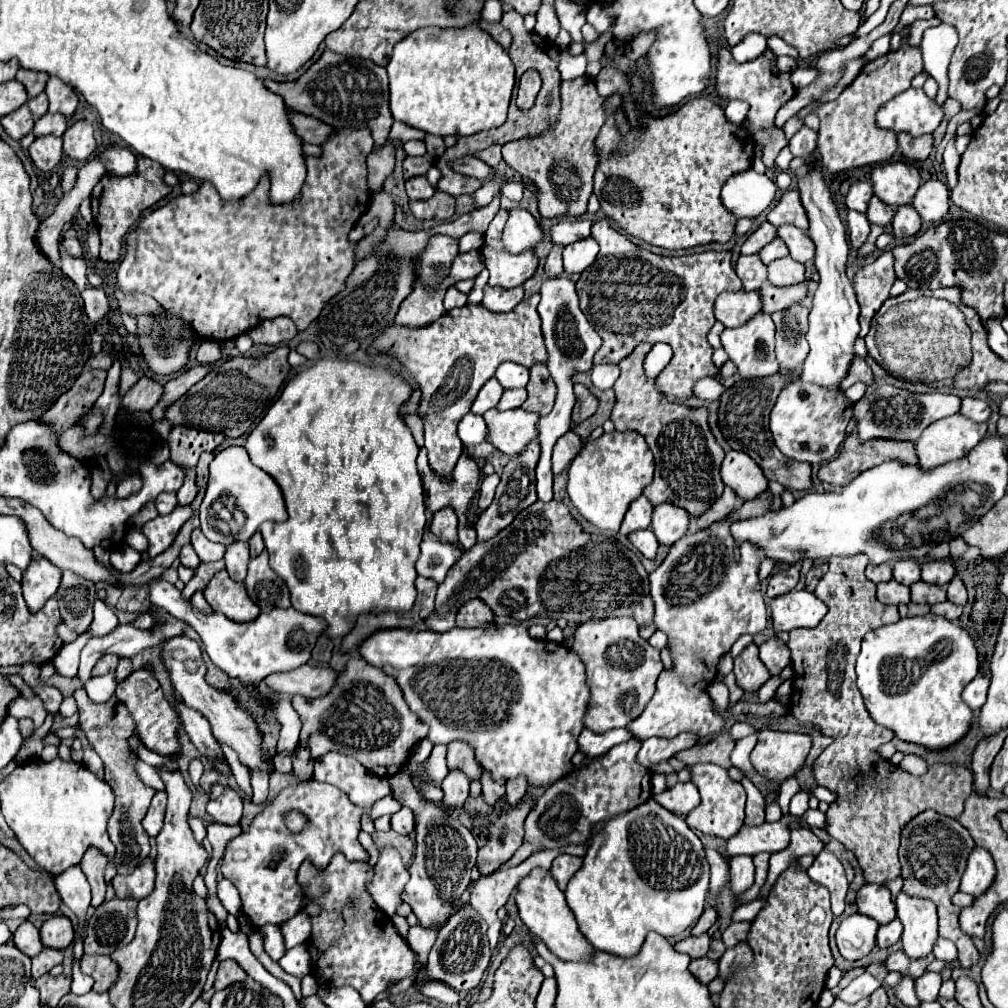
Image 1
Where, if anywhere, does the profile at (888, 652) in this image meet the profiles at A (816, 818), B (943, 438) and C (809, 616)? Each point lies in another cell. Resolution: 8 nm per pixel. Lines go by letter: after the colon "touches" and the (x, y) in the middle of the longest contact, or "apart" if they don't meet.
A: apart
B: apart
C: apart

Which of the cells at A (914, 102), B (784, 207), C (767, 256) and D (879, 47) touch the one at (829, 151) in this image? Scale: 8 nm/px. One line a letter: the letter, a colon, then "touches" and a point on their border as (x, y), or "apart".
A: touches (882, 106)
B: apart
C: apart
D: touches (877, 57)

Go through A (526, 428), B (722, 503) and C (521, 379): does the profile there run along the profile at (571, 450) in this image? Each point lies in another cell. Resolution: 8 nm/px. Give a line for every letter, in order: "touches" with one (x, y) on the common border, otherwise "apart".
A: apart
B: apart
C: apart

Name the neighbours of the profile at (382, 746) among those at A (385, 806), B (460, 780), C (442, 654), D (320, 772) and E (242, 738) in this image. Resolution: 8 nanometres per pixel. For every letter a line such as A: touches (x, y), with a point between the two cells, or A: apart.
A: apart
B: apart
C: touches (401, 692)
D: touches (356, 759)
E: apart

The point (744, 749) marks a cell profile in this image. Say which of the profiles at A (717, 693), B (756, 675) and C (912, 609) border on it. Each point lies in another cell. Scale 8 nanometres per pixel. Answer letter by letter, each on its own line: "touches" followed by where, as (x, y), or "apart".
A: apart
B: apart
C: apart

